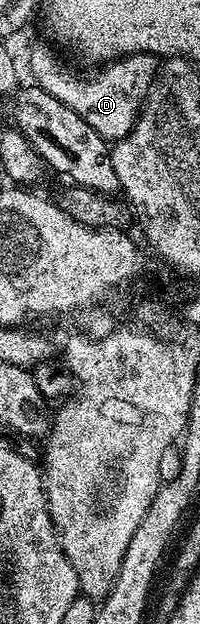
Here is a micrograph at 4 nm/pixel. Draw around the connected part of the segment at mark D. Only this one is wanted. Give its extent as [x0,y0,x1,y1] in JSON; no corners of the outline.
[30,42,160,141]

